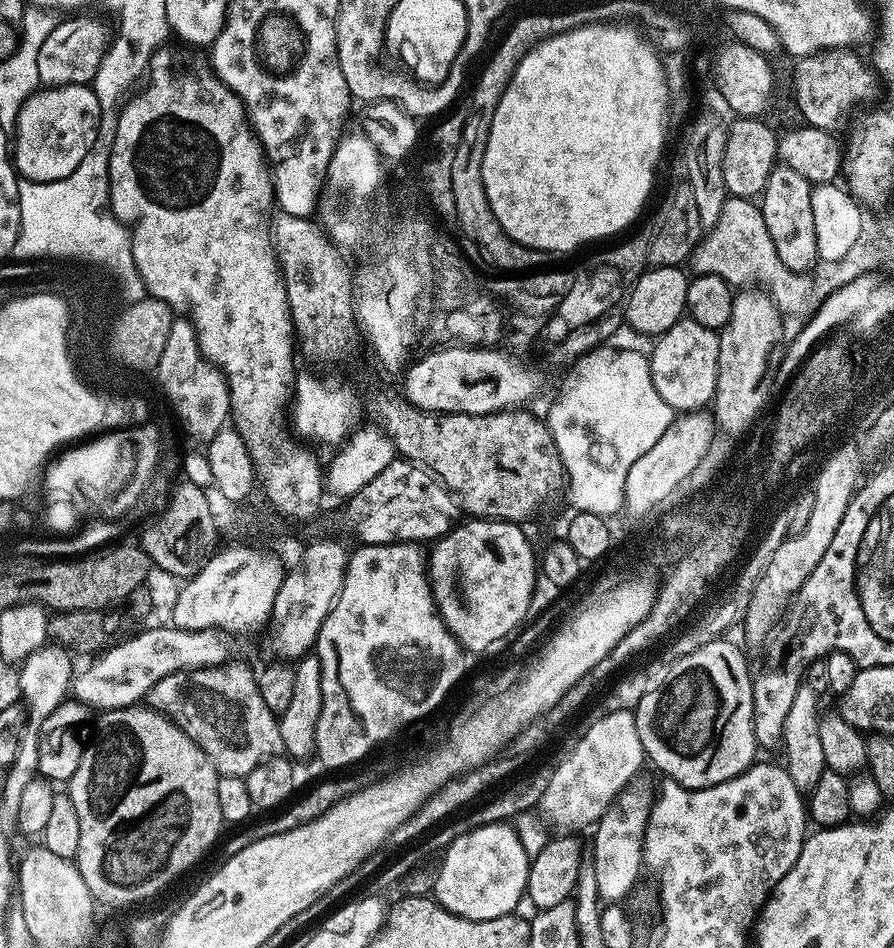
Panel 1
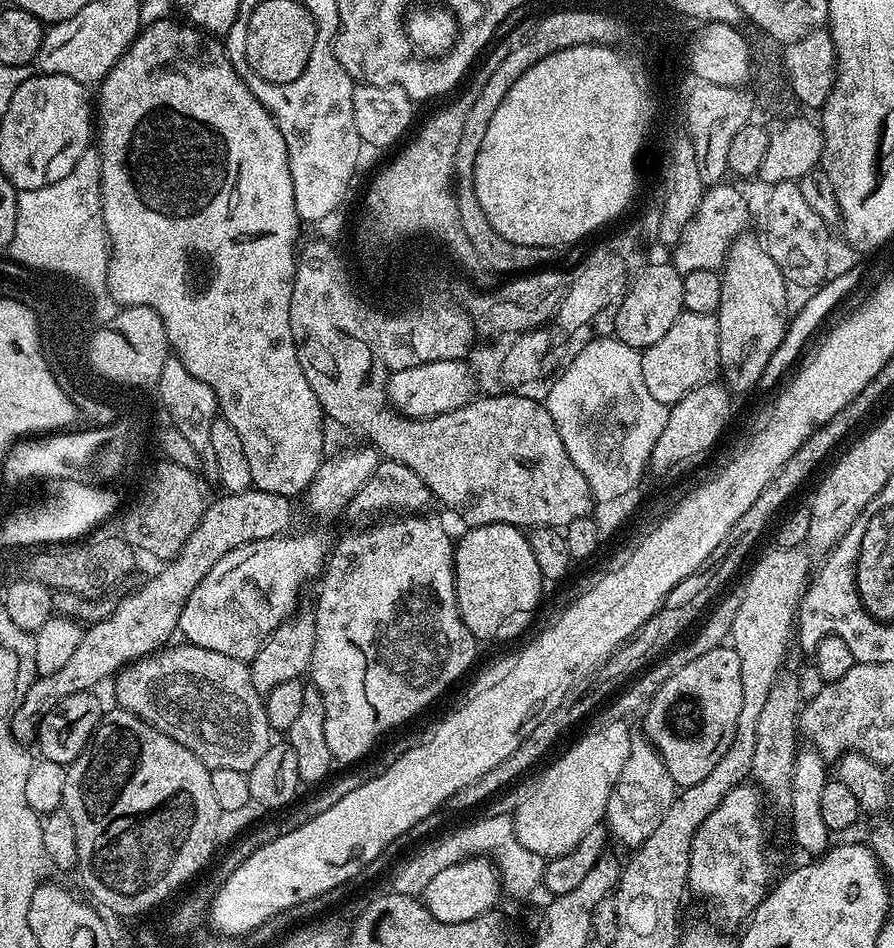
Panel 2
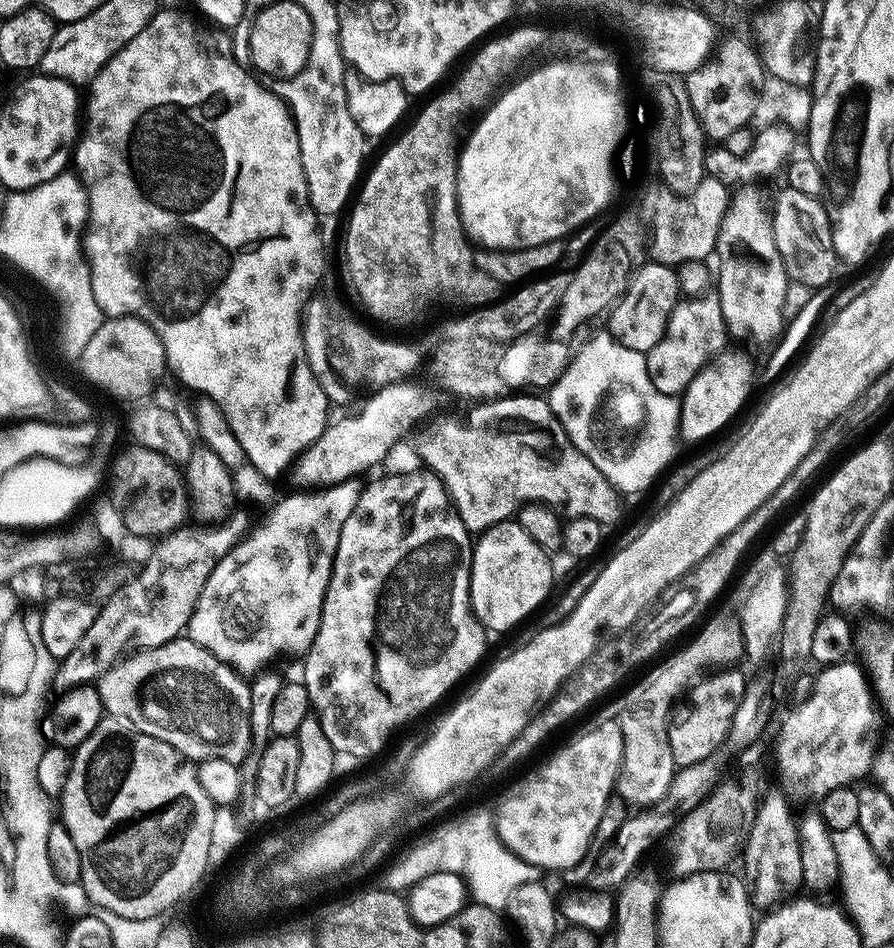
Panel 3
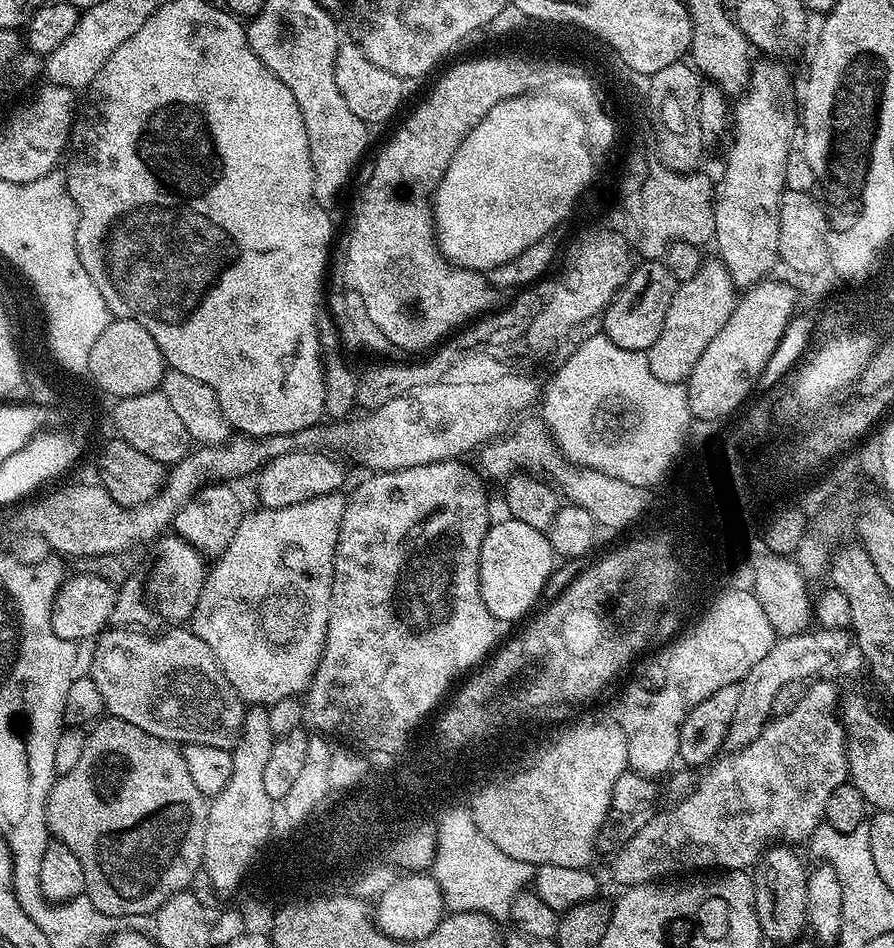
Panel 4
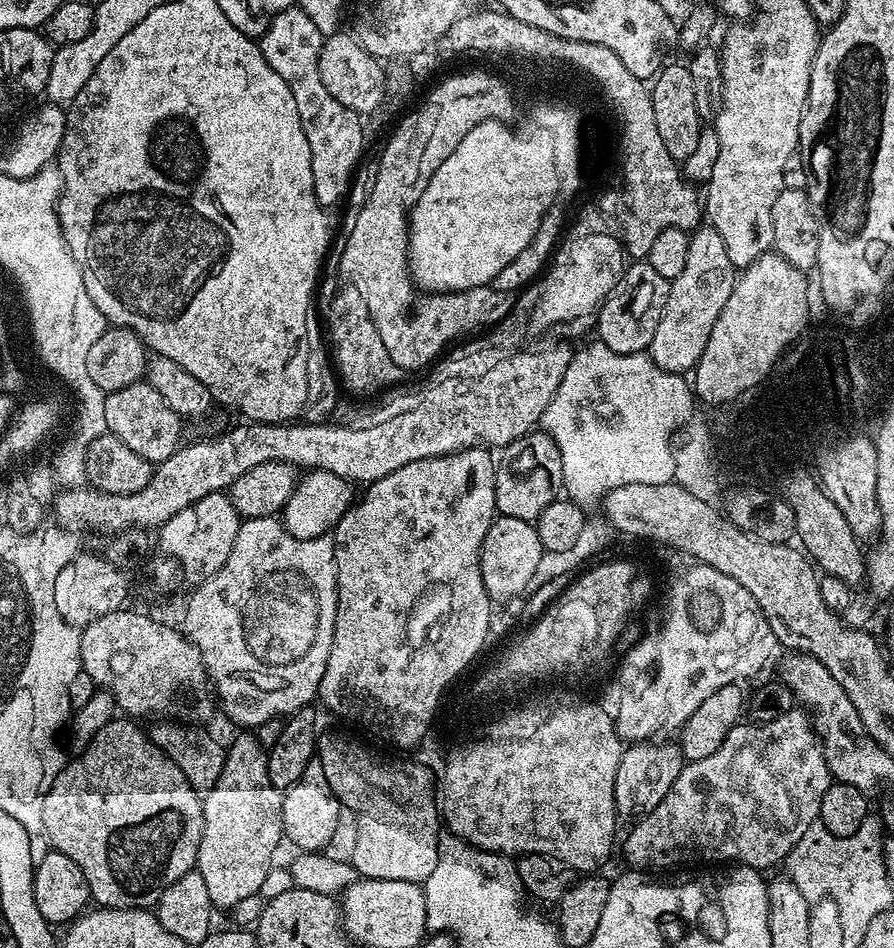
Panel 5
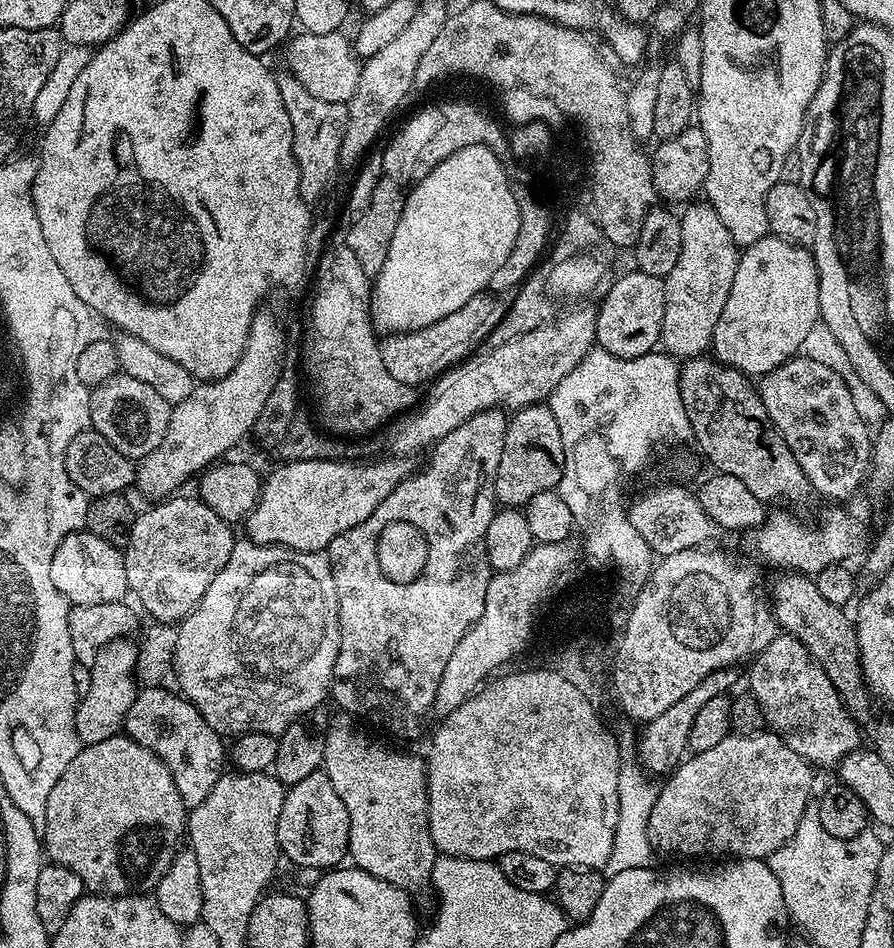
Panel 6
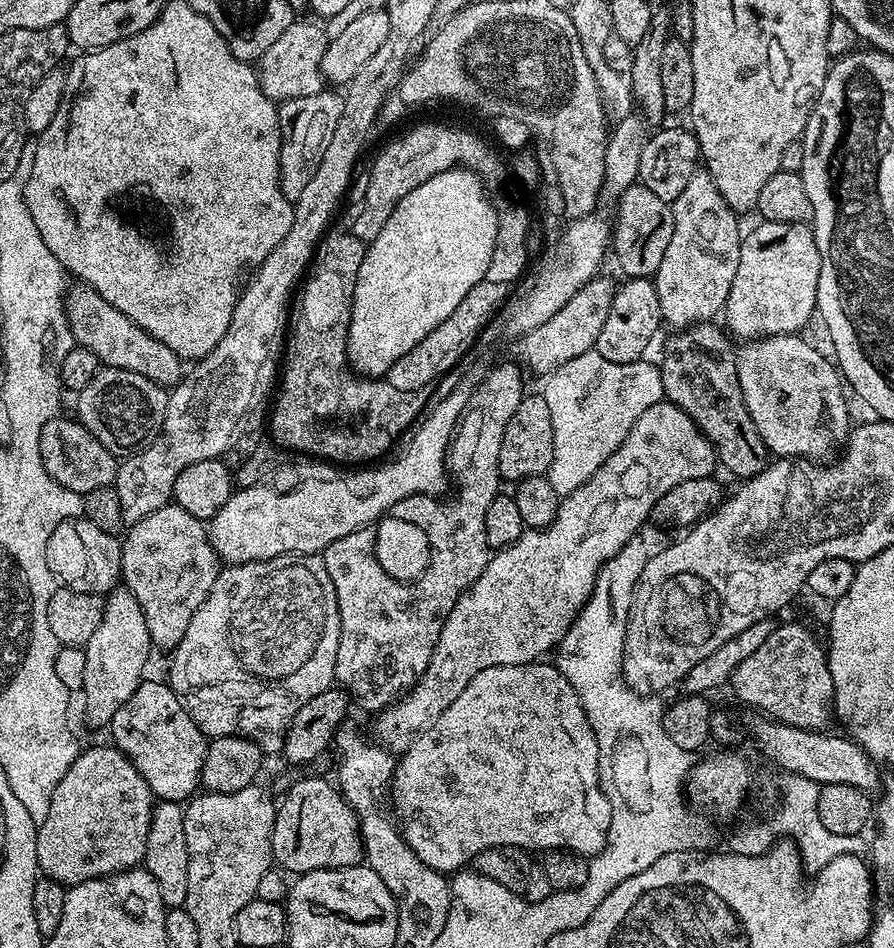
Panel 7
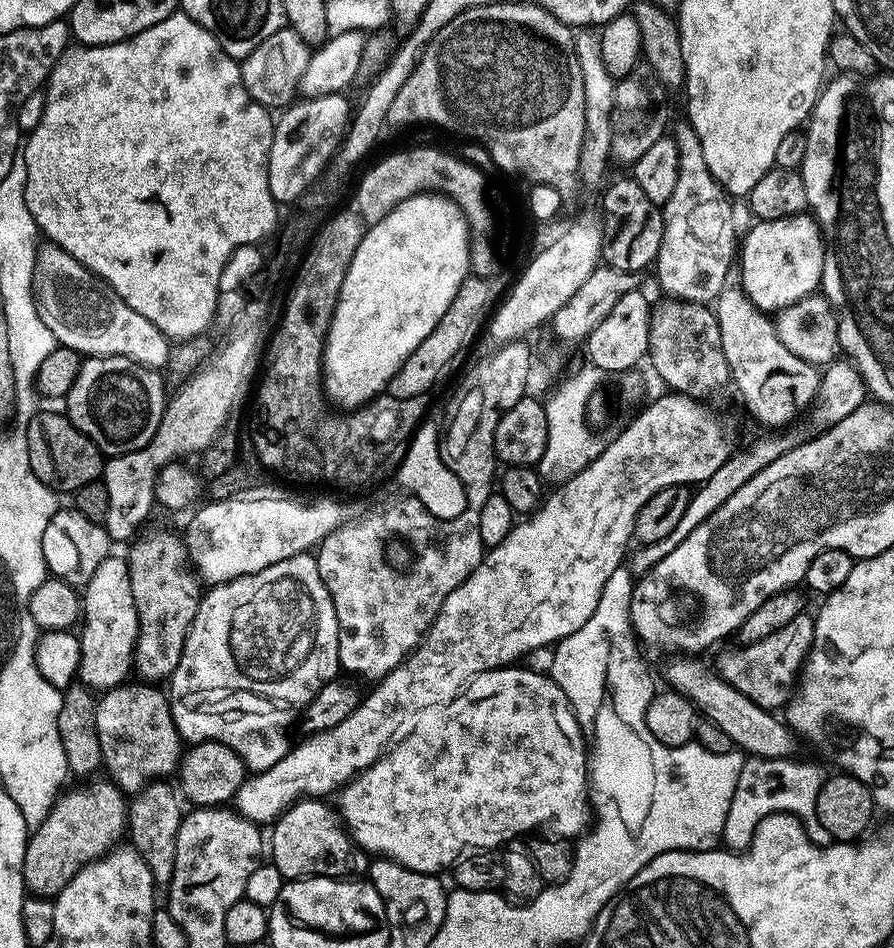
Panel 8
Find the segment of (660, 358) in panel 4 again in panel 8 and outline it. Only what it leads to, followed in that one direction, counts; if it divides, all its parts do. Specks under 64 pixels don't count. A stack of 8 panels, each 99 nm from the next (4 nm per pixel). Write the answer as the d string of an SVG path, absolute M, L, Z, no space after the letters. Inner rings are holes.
M681 122L674 139L678 183L674 185L674 194L670 194L662 206L664 229L660 253L654 261L656 280L668 291L665 293L669 297L712 302L722 290L738 250L736 220L732 217L733 201L714 174L710 174L710 166L706 166L706 158L702 155L702 142L698 142L698 134L692 125Z

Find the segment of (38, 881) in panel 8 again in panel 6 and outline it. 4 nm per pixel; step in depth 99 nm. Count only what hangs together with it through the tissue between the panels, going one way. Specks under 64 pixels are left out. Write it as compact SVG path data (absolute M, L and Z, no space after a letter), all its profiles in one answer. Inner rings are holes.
M117 734L102 742L83 745L80 753L70 762L70 766L66 766L62 778L58 778L58 782L54 782L54 790L50 790L50 798L46 798L46 830L42 833L42 848L51 863L66 866L66 870L74 870L74 874L78 874L78 878L82 878L84 887L89 893L122 896L131 893L135 889L132 887L139 880L146 879L147 876L152 882L158 881L164 876L164 871L168 869L172 857L178 851L178 845L185 839L188 814L189 809L186 807L184 799L178 794L178 786L174 786L174 778L170 778L170 770L166 770L164 763L141 744L129 739L126 734Z

